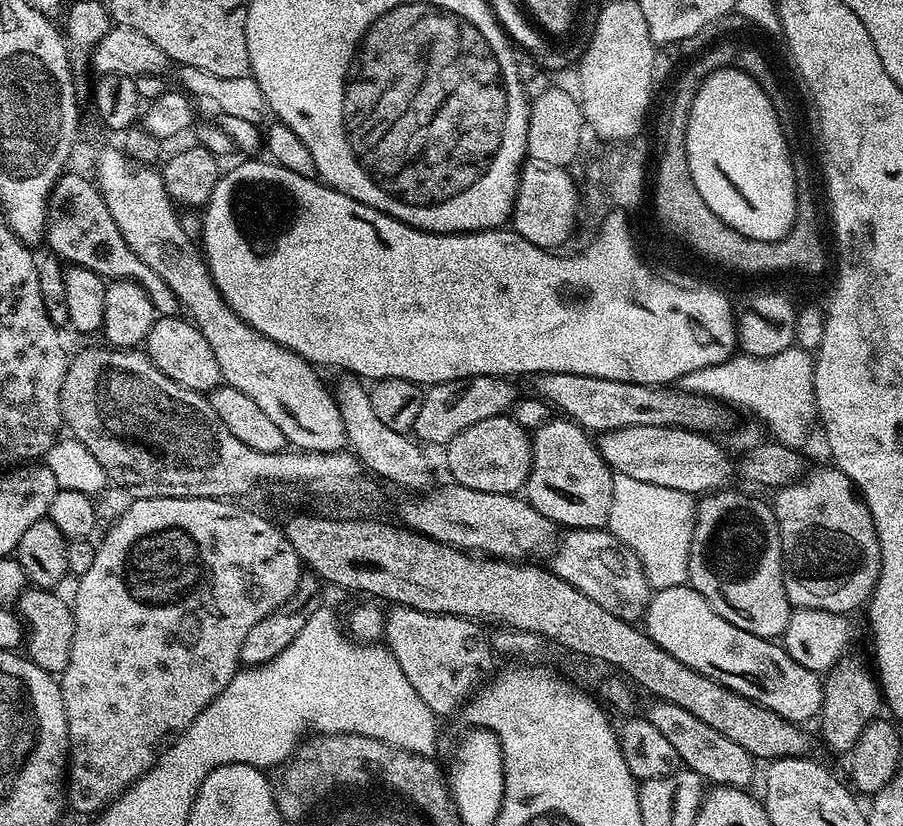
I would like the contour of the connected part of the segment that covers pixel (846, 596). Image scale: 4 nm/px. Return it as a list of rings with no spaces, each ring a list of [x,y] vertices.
[[[809,467],[795,484],[787,484],[784,488],[779,489],[775,493],[776,500],[773,499],[771,501],[772,512],[776,516],[776,525],[780,531],[780,541],[782,542],[784,585],[786,586],[789,605],[793,609],[813,608],[814,610],[826,610],[833,614],[852,614],[855,608],[863,609],[867,605],[873,590],[876,588],[876,583],[880,577],[880,543],[878,542],[878,534],[874,526],[874,518],[870,514],[868,507],[865,506],[863,496],[859,495],[855,486],[852,485],[851,478],[846,474],[842,474],[842,470],[838,467],[827,467]]]

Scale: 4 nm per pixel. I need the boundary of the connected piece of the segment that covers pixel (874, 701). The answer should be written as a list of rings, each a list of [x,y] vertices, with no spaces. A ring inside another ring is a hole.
[[[845,658],[839,660],[823,677],[823,686],[824,697],[818,715],[820,736],[830,751],[851,753],[852,747],[858,740],[858,734],[862,732],[865,725],[881,715],[882,693],[880,685],[869,665],[867,668],[860,660]]]

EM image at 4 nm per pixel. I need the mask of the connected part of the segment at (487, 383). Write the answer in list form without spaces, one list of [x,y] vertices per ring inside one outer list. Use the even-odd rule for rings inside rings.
[[[467,376],[464,380],[431,385],[424,393],[422,410],[416,419],[415,439],[425,445],[447,446],[467,427],[507,413],[518,399],[518,392],[512,384],[515,383],[511,379],[502,376]]]

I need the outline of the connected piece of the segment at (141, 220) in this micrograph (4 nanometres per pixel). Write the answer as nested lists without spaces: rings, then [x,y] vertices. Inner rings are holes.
[[[116,147],[104,148],[97,154],[94,180],[126,245],[130,246],[130,250],[146,266],[150,266],[167,286],[170,286],[180,300],[183,311],[206,338],[206,342],[210,342],[210,350],[214,350],[214,358],[218,358],[221,381],[234,390],[242,390],[242,394],[248,395],[274,421],[274,426],[282,430],[285,441],[293,449],[301,452],[341,451],[348,444],[348,438],[346,426],[343,425],[342,415],[339,414],[336,405],[335,395],[320,381],[320,376],[316,373],[319,371],[307,360],[297,352],[291,352],[286,346],[266,338],[258,330],[251,328],[245,320],[241,320],[238,314],[234,314],[232,307],[224,301],[222,294],[216,288],[211,274],[208,273],[208,265],[198,253],[197,245],[190,238],[186,238],[180,227],[178,208],[168,197],[168,191],[164,189],[163,175],[155,167],[131,160],[123,150]]]

